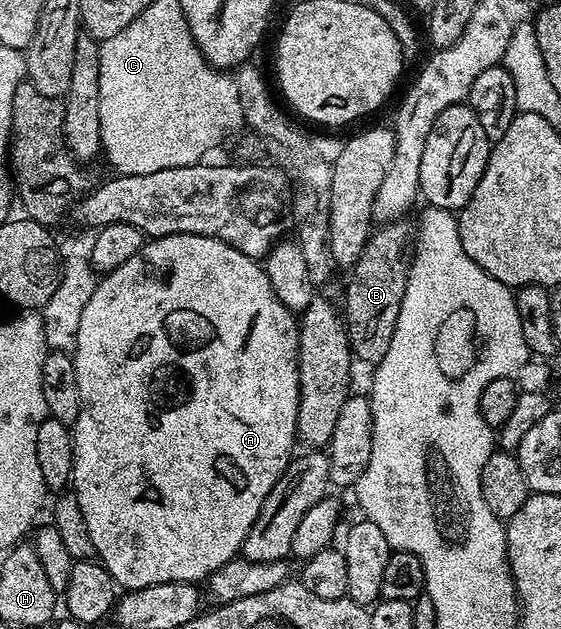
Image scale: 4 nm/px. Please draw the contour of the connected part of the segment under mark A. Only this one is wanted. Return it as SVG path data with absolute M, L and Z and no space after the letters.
M172 234L171 236L163 236L162 238L146 241L145 245L139 248L139 252L135 252L135 256L131 256L131 260L127 260L127 264L119 264L119 268L108 271L98 281L97 287L91 295L91 300L88 301L87 308L84 309L83 316L80 317L77 343L71 351L73 363L75 364L75 376L79 380L79 400L81 401L79 416L73 421L71 427L73 435L71 490L72 493L77 495L79 508L83 508L83 517L87 520L87 532L91 532L91 544L95 544L97 558L101 565L107 568L107 572L113 577L113 581L117 583L122 591L142 590L148 586L167 584L168 582L192 582L197 584L202 580L208 579L209 575L219 568L223 568L223 564L227 564L232 558L238 557L241 554L241 546L251 532L251 524L255 524L255 520L263 508L263 500L267 500L271 488L275 488L279 476L283 476L283 472L287 469L295 454L293 445L298 445L299 442L297 436L297 417L299 416L298 329L299 322L295 317L294 311L288 310L279 300L279 296L275 296L275 288L271 288L271 280L267 280L264 265L258 259L231 248L231 244L227 244L223 240L208 238L207 236Z

